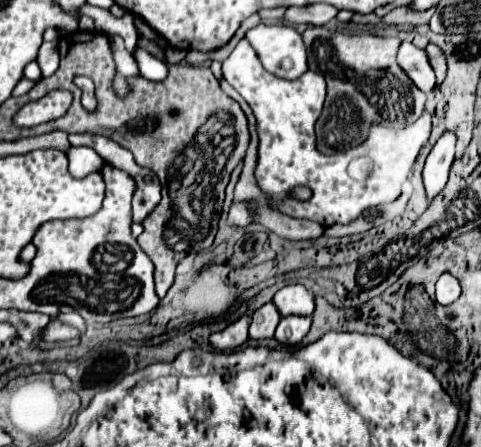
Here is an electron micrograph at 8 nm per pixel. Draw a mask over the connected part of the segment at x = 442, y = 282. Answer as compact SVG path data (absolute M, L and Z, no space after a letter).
M443 274L439 280L437 280L437 302L441 304L441 306L449 306L449 304L453 304L457 298L459 298L459 292L461 292L461 288L459 288L459 282L457 282L457 278L453 278L451 274Z

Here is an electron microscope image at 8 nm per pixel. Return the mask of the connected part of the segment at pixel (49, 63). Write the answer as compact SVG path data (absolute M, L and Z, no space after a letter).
M43 42L39 56L37 56L37 64L41 68L41 76L49 78L51 74L55 74L57 66L59 66L59 52L57 52L57 42Z

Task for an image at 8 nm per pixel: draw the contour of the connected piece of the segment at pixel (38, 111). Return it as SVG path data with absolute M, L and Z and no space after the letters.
M53 90L43 98L25 104L13 118L17 128L33 128L61 118L71 106L71 94L67 90Z

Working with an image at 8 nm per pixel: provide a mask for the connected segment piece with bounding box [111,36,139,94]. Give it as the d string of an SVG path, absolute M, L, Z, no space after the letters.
M113 36L111 38L111 50L113 50L113 58L117 62L117 76L115 76L115 88L117 94L125 94L127 92L127 78L131 76L139 76L139 68L135 58L125 50L121 36Z

